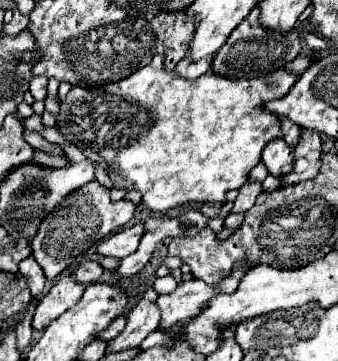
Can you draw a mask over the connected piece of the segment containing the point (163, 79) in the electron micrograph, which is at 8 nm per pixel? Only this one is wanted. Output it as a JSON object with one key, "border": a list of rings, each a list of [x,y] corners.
{"border":[[[156,56],[148,66],[144,66],[142,70],[134,72],[132,76],[120,80],[120,82],[114,82],[114,84],[106,84],[106,86],[100,86],[100,88],[80,88],[80,86],[74,86],[66,100],[60,104],[60,112],[56,116],[56,126],[58,130],[62,132],[62,136],[74,136],[72,142],[74,146],[78,146],[80,150],[94,150],[102,156],[102,160],[110,166],[110,180],[114,184],[114,188],[118,190],[126,190],[126,192],[140,192],[142,194],[142,206],[152,210],[152,212],[162,212],[166,214],[168,210],[176,208],[176,206],[182,206],[182,204],[202,204],[202,202],[210,202],[210,204],[224,204],[224,196],[228,190],[232,188],[240,188],[246,180],[246,176],[250,174],[250,170],[258,164],[260,156],[262,156],[262,150],[264,146],[274,140],[274,138],[280,138],[280,126],[278,126],[278,118],[274,114],[270,114],[268,110],[262,108],[262,104],[266,100],[274,100],[274,98],[282,98],[290,88],[292,84],[296,82],[296,76],[286,72],[286,70],[276,70],[272,72],[272,76],[262,76],[262,78],[252,78],[252,80],[226,80],[222,76],[214,76],[210,74],[210,70],[206,74],[202,74],[200,78],[196,80],[186,80],[186,78],[180,78],[176,72],[166,72],[162,68],[162,56]]]}

